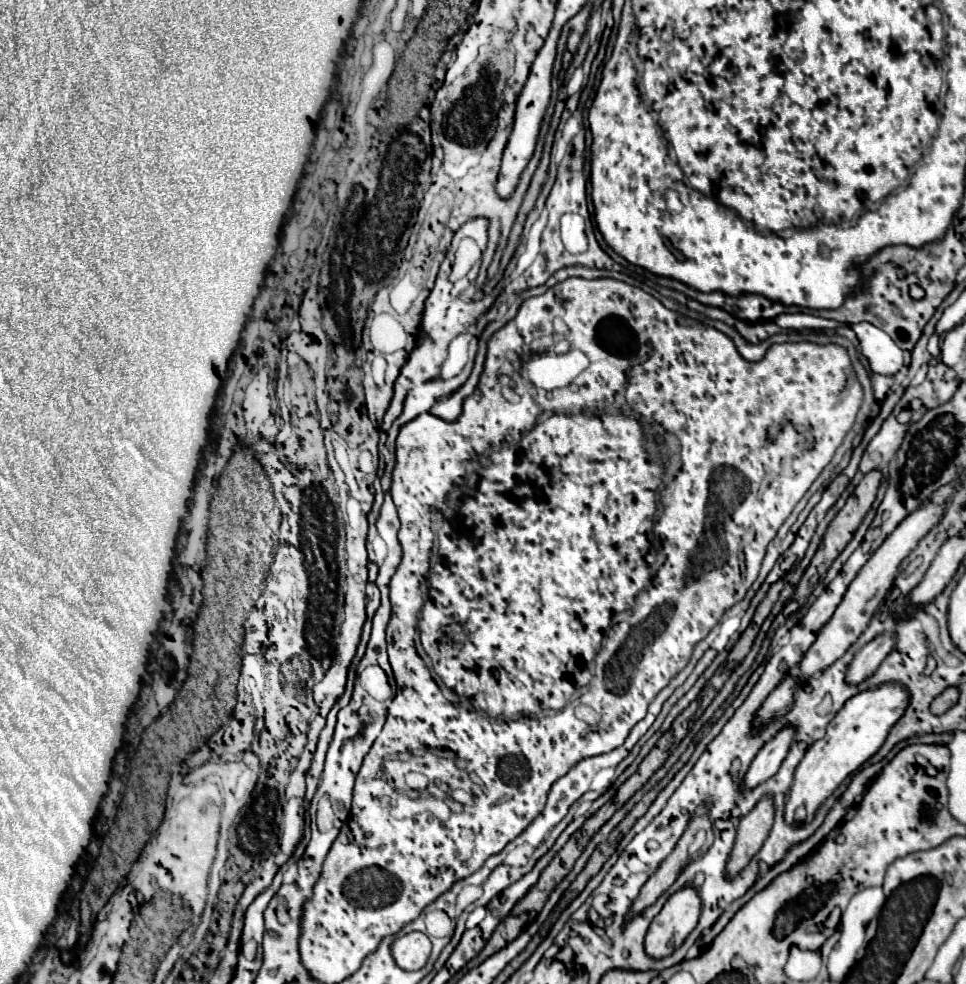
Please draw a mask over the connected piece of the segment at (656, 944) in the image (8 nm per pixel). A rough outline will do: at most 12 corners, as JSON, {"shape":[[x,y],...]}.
{"shape":[[695,888],[675,892],[653,918],[647,956],[671,956],[697,926]]}

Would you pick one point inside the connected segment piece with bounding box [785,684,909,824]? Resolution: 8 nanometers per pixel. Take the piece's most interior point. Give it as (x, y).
(860, 728)

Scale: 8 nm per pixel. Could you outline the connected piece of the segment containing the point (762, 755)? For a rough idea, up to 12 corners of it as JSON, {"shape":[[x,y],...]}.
{"shape":[[785,728],[759,750],[743,778],[753,790],[789,752],[795,730]]}

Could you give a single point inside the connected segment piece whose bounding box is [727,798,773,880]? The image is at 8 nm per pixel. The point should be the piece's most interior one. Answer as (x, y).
(753, 829)

